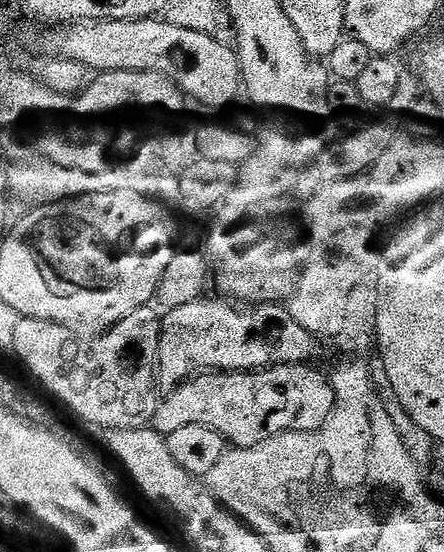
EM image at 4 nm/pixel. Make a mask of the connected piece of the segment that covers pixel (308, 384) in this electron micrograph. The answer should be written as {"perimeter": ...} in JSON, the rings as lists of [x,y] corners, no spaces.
{"perimeter":[[[276,365],[273,369],[258,369],[254,373],[199,374],[178,388],[156,406],[151,428],[163,435],[198,423],[214,427],[229,446],[249,449],[279,433],[301,433],[320,429],[330,415],[336,400],[331,380],[306,365]]]}

